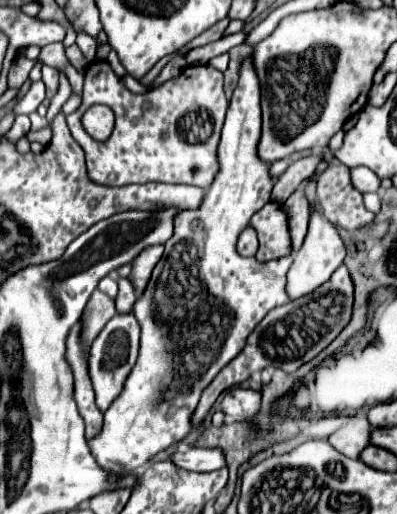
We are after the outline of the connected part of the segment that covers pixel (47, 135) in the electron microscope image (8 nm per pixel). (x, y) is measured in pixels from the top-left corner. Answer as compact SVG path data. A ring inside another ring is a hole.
M49 126L39 131L30 130L26 137L30 142L37 141L42 145L46 146L52 138L52 131Z

